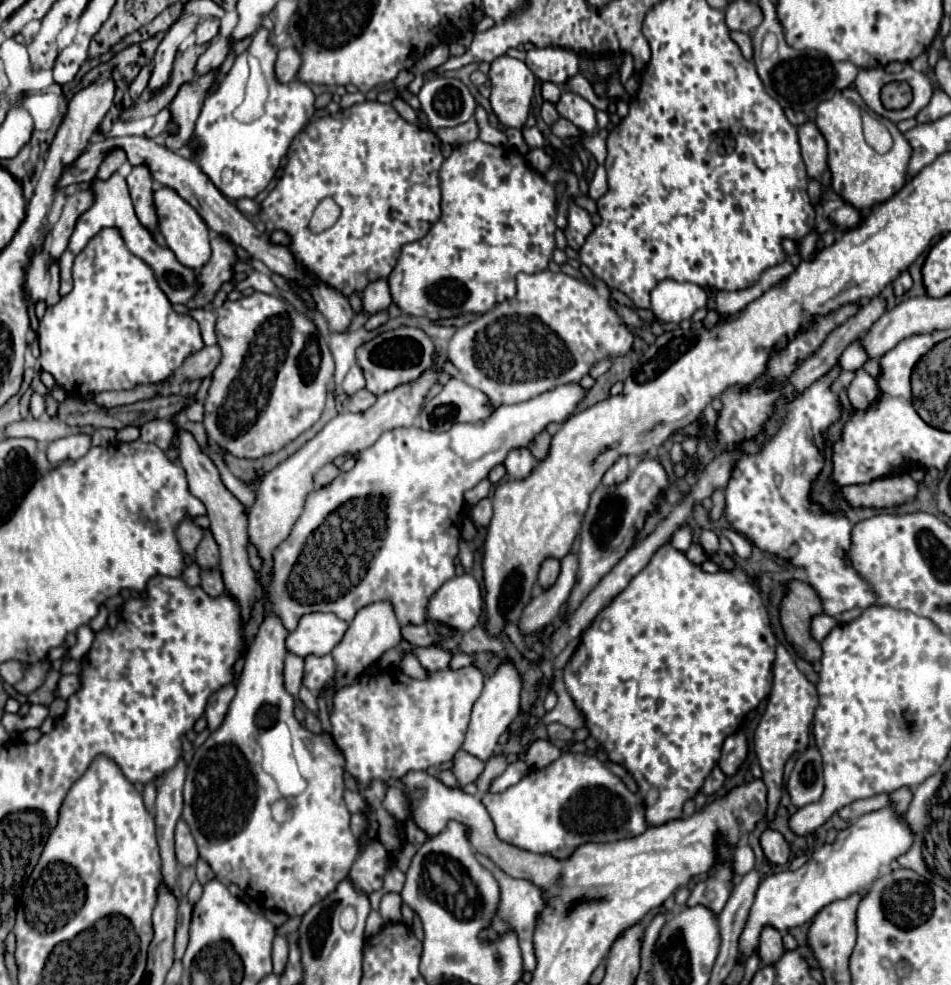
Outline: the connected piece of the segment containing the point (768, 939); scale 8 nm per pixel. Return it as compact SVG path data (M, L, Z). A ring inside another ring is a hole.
M765 928L761 932L757 954L761 958L761 966L773 966L785 954L785 948L781 942L781 932L777 932L775 928Z

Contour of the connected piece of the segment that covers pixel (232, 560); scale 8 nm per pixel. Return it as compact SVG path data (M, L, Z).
M181 432L179 434L179 460L181 466L187 472L187 482L189 482L189 490L193 496L197 496L205 508L207 508L207 516L211 520L211 534L219 546L221 552L221 576L225 582L225 592L237 602L239 612L241 612L241 622L247 624L253 612L253 604L255 604L255 594L257 594L257 578L255 578L255 570L249 564L249 554L247 554L247 546L249 546L249 536L247 536L247 508L223 486L217 468L213 466L213 462L209 460L209 456L205 456L205 452L197 446L195 438L189 432Z

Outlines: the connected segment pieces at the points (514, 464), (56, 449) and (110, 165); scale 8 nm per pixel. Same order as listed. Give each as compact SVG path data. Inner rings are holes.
M517 448L517 450L509 452L509 456L505 458L505 468L507 468L509 478L525 480L535 468L533 454L527 448Z
M73 434L73 436L67 436L67 438L51 442L51 446L47 450L47 460L51 464L61 464L65 460L81 458L89 450L89 446L91 446L91 436Z
M121 150L109 152L109 156L105 156L103 164L99 166L97 180L109 180L111 174L115 174L123 162L125 162L125 152L121 152Z

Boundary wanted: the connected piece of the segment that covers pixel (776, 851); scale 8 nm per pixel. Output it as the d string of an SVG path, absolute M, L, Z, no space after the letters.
M765 830L761 834L761 848L765 852L765 858L771 862L771 864L777 864L777 866L787 866L789 862L789 856L791 856L791 846L787 844L787 840L775 832L775 830Z

